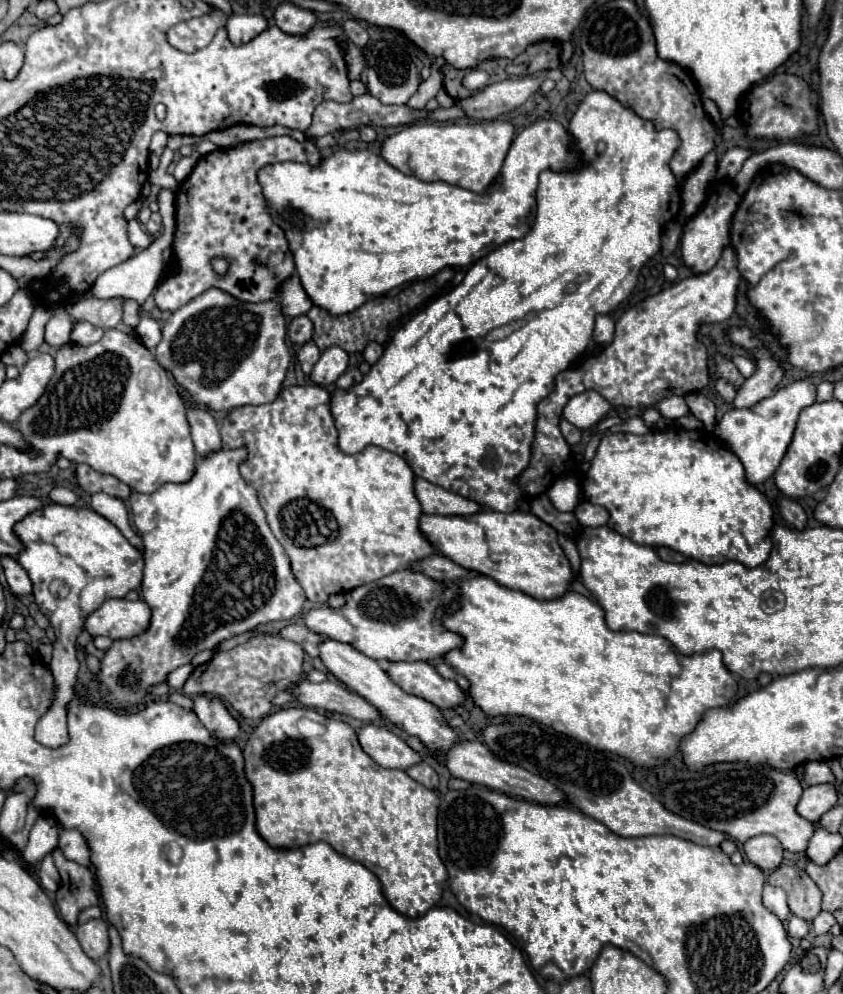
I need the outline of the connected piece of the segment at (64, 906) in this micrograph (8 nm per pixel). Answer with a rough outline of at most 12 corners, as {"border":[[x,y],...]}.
{"border":[[51,856],[61,874],[59,912],[75,926],[83,908],[99,904],[97,880],[89,868]]}

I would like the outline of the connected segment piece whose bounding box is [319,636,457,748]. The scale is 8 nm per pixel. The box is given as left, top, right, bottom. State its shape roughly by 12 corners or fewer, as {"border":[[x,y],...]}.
{"border":[[323,636],[319,658],[347,688],[429,748],[457,734],[353,644]]}

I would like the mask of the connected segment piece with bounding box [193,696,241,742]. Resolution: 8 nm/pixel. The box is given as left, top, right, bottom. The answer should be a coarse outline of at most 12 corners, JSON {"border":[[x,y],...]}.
{"border":[[195,698],[195,714],[211,736],[231,742],[237,720],[217,698]]}

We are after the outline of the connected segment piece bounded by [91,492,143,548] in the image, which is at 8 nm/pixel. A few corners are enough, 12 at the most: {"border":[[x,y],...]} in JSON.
{"border":[[99,492],[91,496],[91,508],[107,518],[129,538],[143,546],[129,526],[123,500]]}

